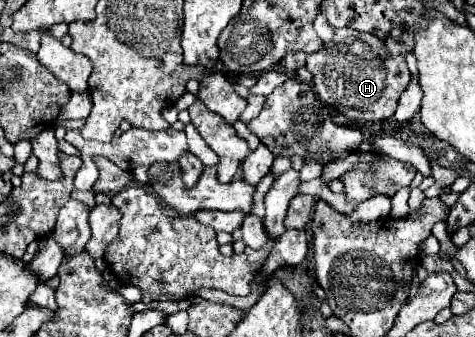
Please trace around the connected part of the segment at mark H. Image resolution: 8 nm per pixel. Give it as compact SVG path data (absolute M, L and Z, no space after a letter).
M351 27L333 29L333 39L319 51L307 55L305 67L313 75L313 87L323 103L335 107L351 121L383 121L389 119L401 93L411 81L403 55L389 55L385 43L371 35Z

